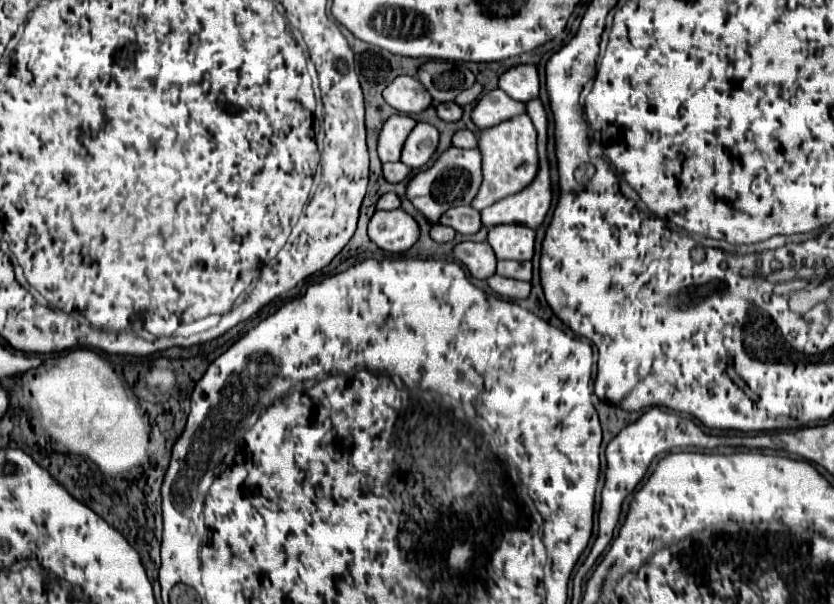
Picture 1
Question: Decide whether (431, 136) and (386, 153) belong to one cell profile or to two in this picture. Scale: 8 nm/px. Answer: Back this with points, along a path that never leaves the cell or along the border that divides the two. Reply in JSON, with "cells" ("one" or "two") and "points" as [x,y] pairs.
{"cells":"two","points":[[400,161],[406,139],[410,136],[410,133],[412,132],[412,129],[414,129],[414,127],[417,125],[417,122]]}

